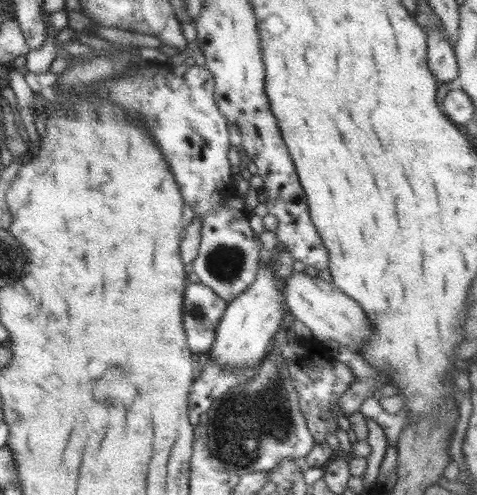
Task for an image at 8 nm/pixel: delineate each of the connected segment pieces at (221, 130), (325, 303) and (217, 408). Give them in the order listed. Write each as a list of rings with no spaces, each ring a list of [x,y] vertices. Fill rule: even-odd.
[[[191,61],[189,62],[187,68],[184,66],[184,63],[182,63],[182,66],[176,64],[176,68],[172,68],[172,70],[166,70],[164,67],[153,68],[140,65],[135,72],[136,73],[128,73],[119,79],[106,79],[105,81],[102,81],[95,94],[97,94],[99,98],[103,98],[108,102],[113,102],[116,106],[127,110],[129,116],[133,118],[133,122],[136,122],[137,126],[143,126],[143,128],[145,128],[145,130],[147,130],[147,132],[149,132],[153,136],[153,139],[157,142],[163,159],[170,165],[172,175],[174,175],[174,179],[176,179],[178,187],[180,187],[180,193],[185,200],[185,204],[190,206],[192,215],[194,217],[199,217],[202,222],[198,255],[197,258],[191,262],[189,270],[194,271],[194,274],[198,276],[198,280],[200,280],[202,284],[212,288],[212,290],[214,290],[220,298],[223,298],[227,303],[229,303],[238,295],[242,294],[242,292],[244,292],[254,282],[257,270],[259,269],[259,262],[262,258],[262,242],[260,241],[259,236],[255,234],[252,229],[250,229],[248,216],[246,216],[243,211],[229,210],[226,206],[226,199],[230,198],[230,191],[234,180],[233,174],[230,172],[231,165],[228,161],[228,150],[230,150],[231,144],[228,139],[228,122],[225,119],[225,116],[222,116],[222,113],[217,105],[217,100],[215,99],[214,77],[206,66],[195,65]]]
[[[294,271],[288,278],[284,295],[293,318],[310,328],[312,336],[321,342],[332,339],[359,352],[374,335],[374,329],[363,308],[334,283],[324,281],[320,277],[310,277],[302,271]]]
[[[276,351],[261,362],[257,375],[212,400],[207,414],[205,427],[212,456],[239,477],[254,471],[270,471],[282,459],[306,457],[315,443],[302,414],[289,368]]]

